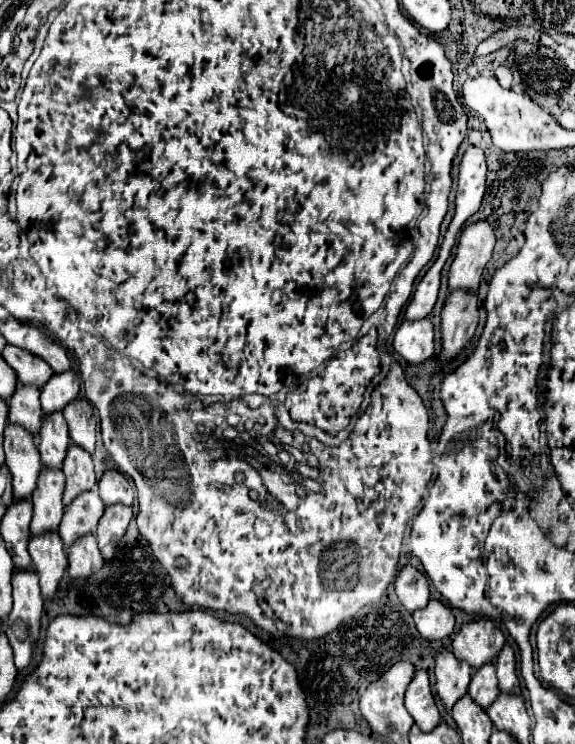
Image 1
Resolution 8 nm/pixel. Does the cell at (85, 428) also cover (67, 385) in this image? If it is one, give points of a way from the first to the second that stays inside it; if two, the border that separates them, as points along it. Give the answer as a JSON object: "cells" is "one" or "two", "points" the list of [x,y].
{"cells":"two","points":[[61,414],[62,411],[69,404],[74,403],[74,401],[78,400],[78,397],[82,395]]}

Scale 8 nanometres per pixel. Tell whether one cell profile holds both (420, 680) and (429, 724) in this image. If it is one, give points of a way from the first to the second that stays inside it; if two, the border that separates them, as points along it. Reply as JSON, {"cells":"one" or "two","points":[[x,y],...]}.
{"cells":"one","points":[[420,712]]}

